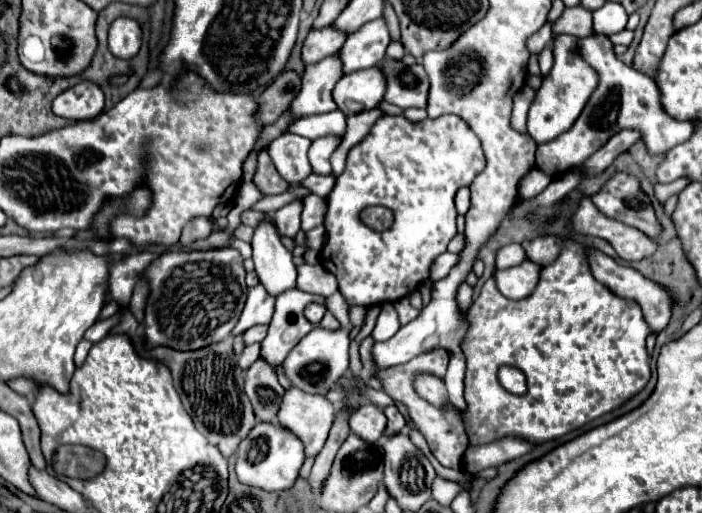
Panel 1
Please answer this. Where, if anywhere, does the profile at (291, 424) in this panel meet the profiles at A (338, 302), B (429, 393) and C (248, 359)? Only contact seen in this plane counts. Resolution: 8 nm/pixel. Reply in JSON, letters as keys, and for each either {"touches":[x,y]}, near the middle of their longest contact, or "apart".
{"A":{"touches":[306,391]},"B":"apart","C":"apart"}

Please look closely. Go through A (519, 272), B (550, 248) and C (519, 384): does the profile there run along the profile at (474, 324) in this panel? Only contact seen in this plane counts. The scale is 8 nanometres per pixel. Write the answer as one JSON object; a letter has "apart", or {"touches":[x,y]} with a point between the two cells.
{"A":{"touches":[511,298]},"B":{"touches":[557,254]},"C":{"touches":[505,388]}}

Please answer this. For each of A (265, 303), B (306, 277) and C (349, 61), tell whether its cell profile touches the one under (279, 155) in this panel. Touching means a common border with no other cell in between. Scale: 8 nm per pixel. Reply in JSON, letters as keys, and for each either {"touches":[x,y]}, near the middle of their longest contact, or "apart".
{"A":"apart","B":"apart","C":"apart"}

